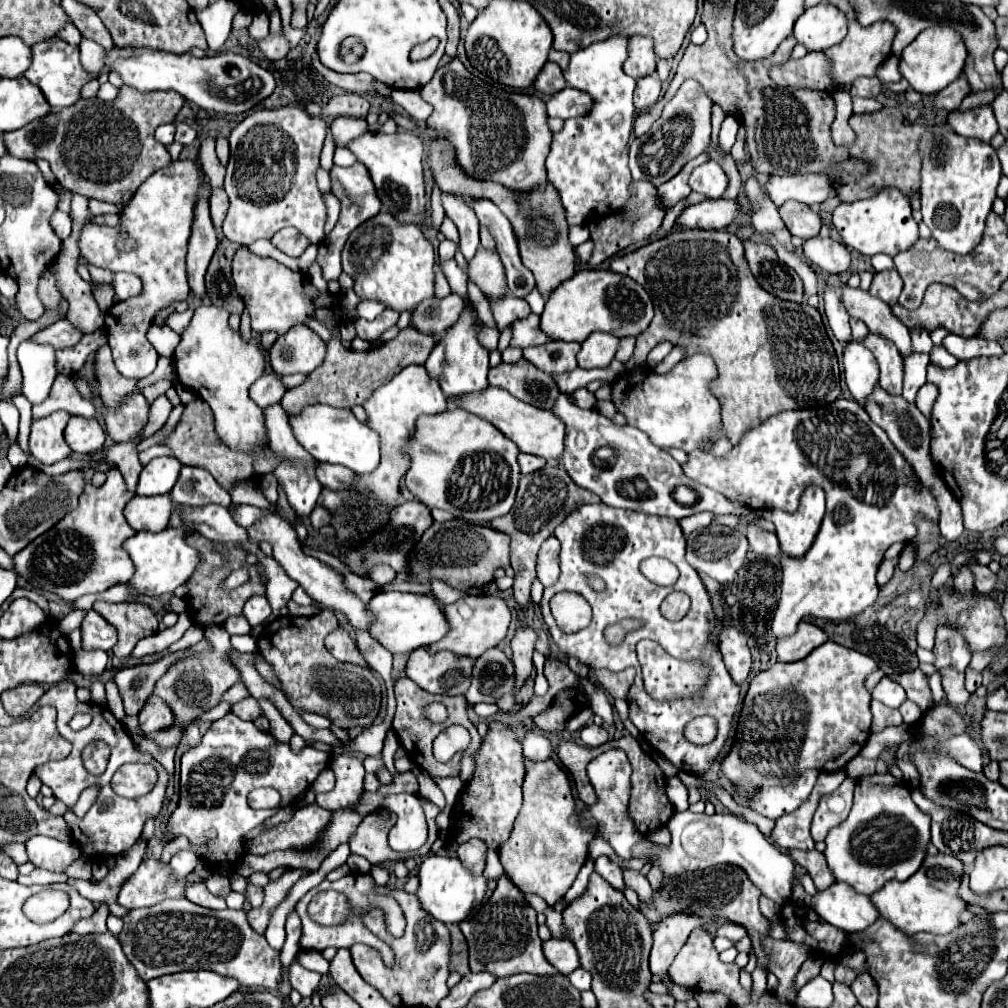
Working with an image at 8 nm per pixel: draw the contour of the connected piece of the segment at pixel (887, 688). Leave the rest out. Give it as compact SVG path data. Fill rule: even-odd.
M883 676L881 682L873 690L873 698L883 702L889 708L899 708L907 696L905 696L905 690L899 684L895 684L887 676Z

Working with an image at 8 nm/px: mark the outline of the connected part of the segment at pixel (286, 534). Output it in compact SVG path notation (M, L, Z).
M267 514L267 516L261 518L257 524L253 524L253 526L247 530L247 534L249 534L249 538L251 538L253 542L261 542L261 540L271 542L271 546L273 546L273 558L285 568L285 572L287 572L293 580L297 580L297 582L305 588L305 592L307 592L317 604L321 604L323 608L329 608L329 610L339 610L339 612L343 612L355 632L369 632L369 626L375 622L375 616L367 612L367 604L365 604L357 594L353 594L353 592L347 588L345 578L343 578L343 574L341 574L339 570L335 570L335 568L323 564L321 560L317 560L317 558L313 558L313 556L301 552L301 544L299 544L299 540L297 540L295 530L289 526L289 522L285 522L285 520L279 518L277 514Z

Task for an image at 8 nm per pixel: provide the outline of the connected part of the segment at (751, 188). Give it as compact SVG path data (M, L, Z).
M749 178L745 182L745 194L751 204L751 224L759 232L773 232L777 228L783 228L783 220L779 218L777 206L765 198L765 192L761 190L759 182Z

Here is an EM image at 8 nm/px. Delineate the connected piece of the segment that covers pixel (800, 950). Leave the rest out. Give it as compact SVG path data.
M771 940L771 972L779 978L779 986L775 990L775 998L781 1004L795 1004L797 1000L797 988L795 988L795 976L801 968L801 964L811 956L811 946L803 942L791 942L791 940Z

